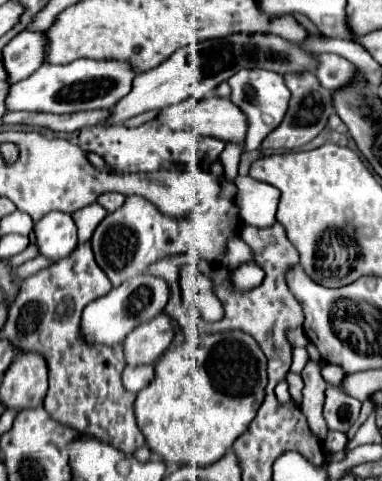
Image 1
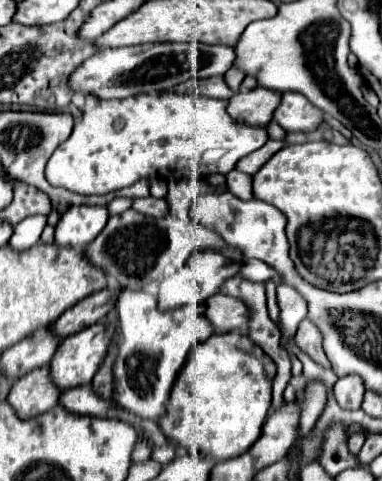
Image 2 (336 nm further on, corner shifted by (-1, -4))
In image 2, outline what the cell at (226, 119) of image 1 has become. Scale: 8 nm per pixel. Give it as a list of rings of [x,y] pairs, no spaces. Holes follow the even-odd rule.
[[[256,87],[246,93],[236,93],[228,99],[228,115],[244,125],[266,127],[272,121],[272,113],[280,103],[280,93],[264,87]]]

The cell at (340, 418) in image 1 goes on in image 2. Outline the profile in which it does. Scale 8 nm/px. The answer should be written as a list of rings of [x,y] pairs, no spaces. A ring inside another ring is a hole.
[[[346,375],[342,379],[338,379],[334,383],[334,399],[338,401],[338,405],[346,411],[356,411],[362,405],[362,397],[364,397],[364,383],[358,375]]]

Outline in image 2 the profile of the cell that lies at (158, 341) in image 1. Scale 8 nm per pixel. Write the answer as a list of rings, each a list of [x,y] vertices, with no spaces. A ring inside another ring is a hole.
[[[218,293],[206,301],[206,319],[214,327],[214,333],[228,333],[230,329],[242,329],[246,325],[248,309],[240,299]]]

